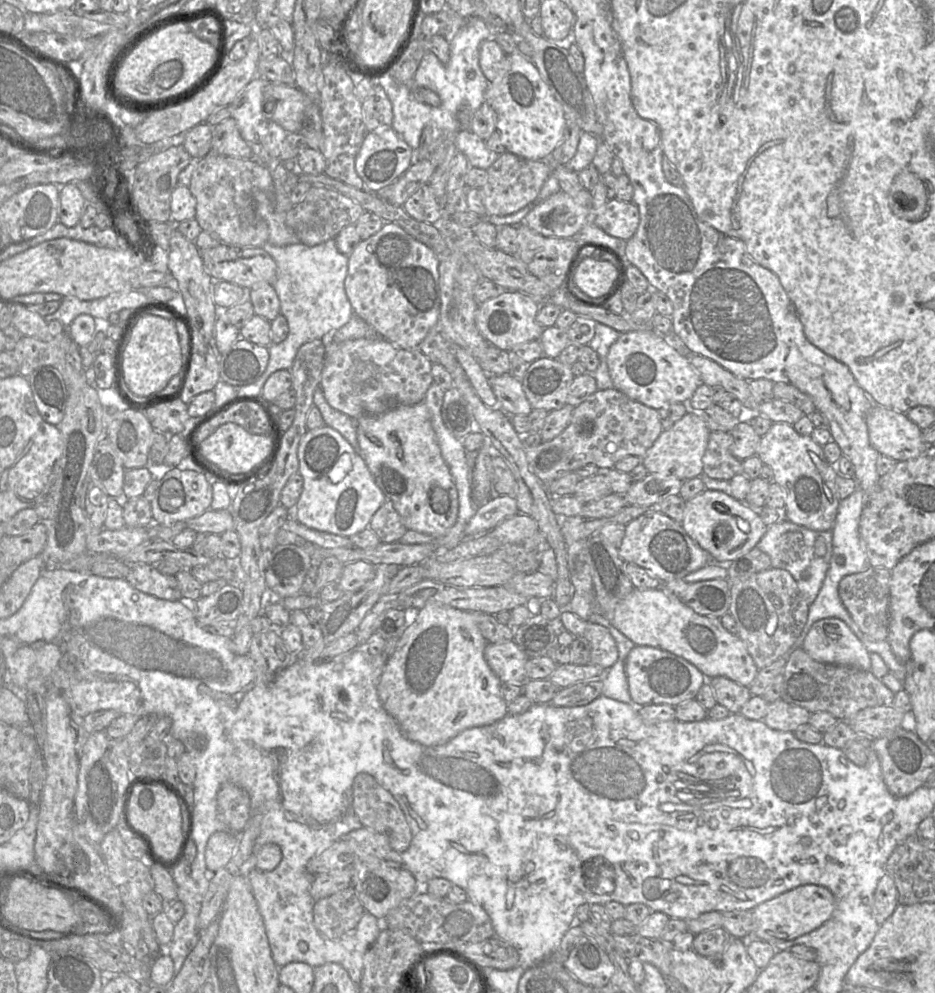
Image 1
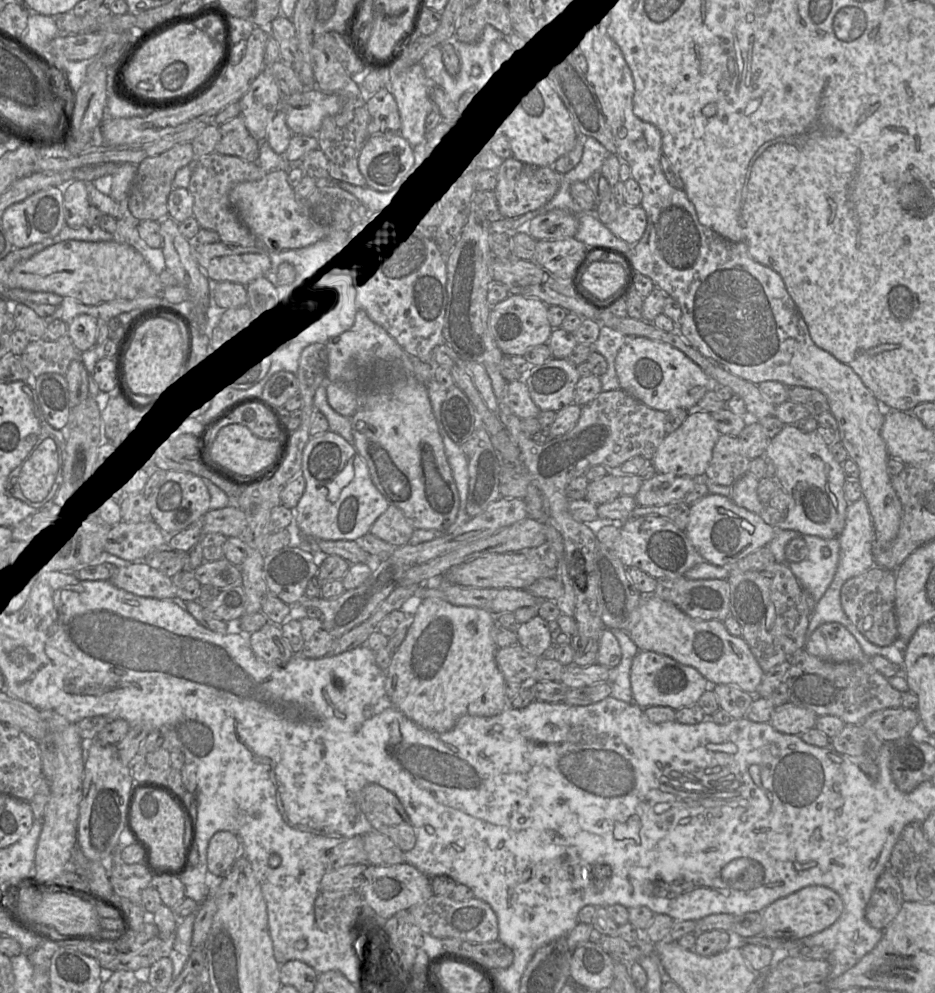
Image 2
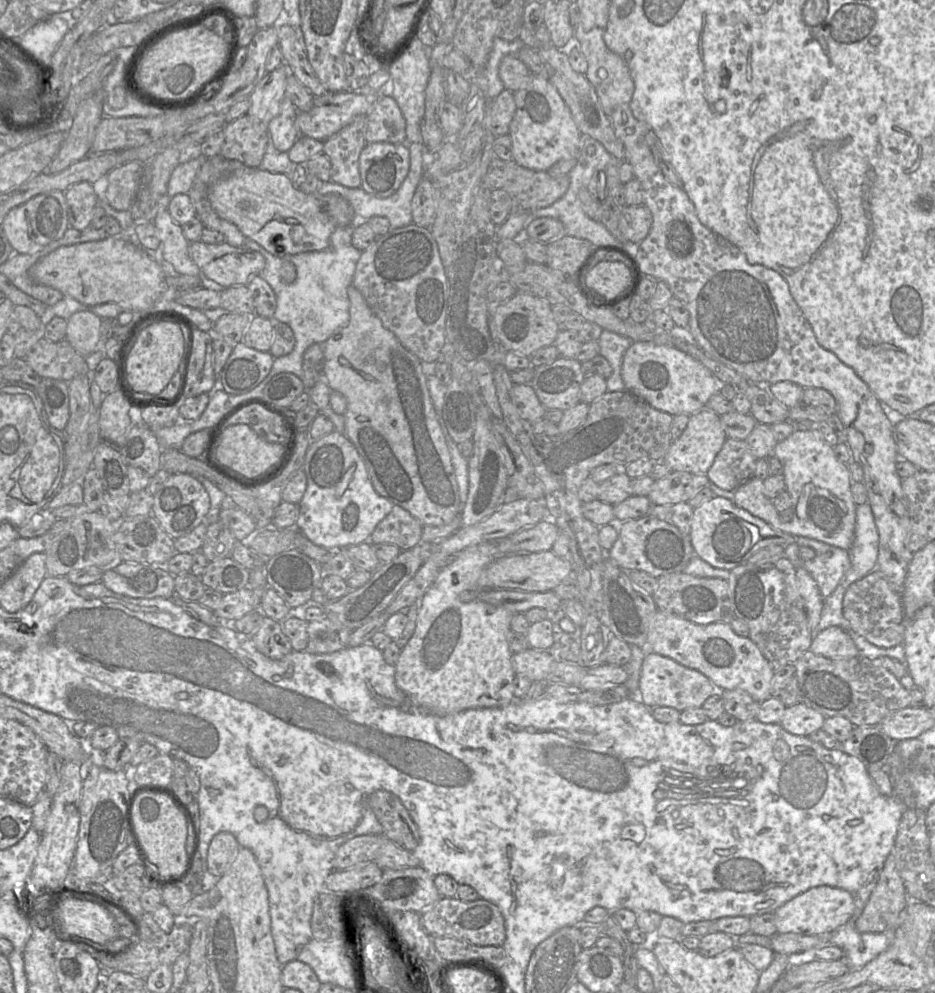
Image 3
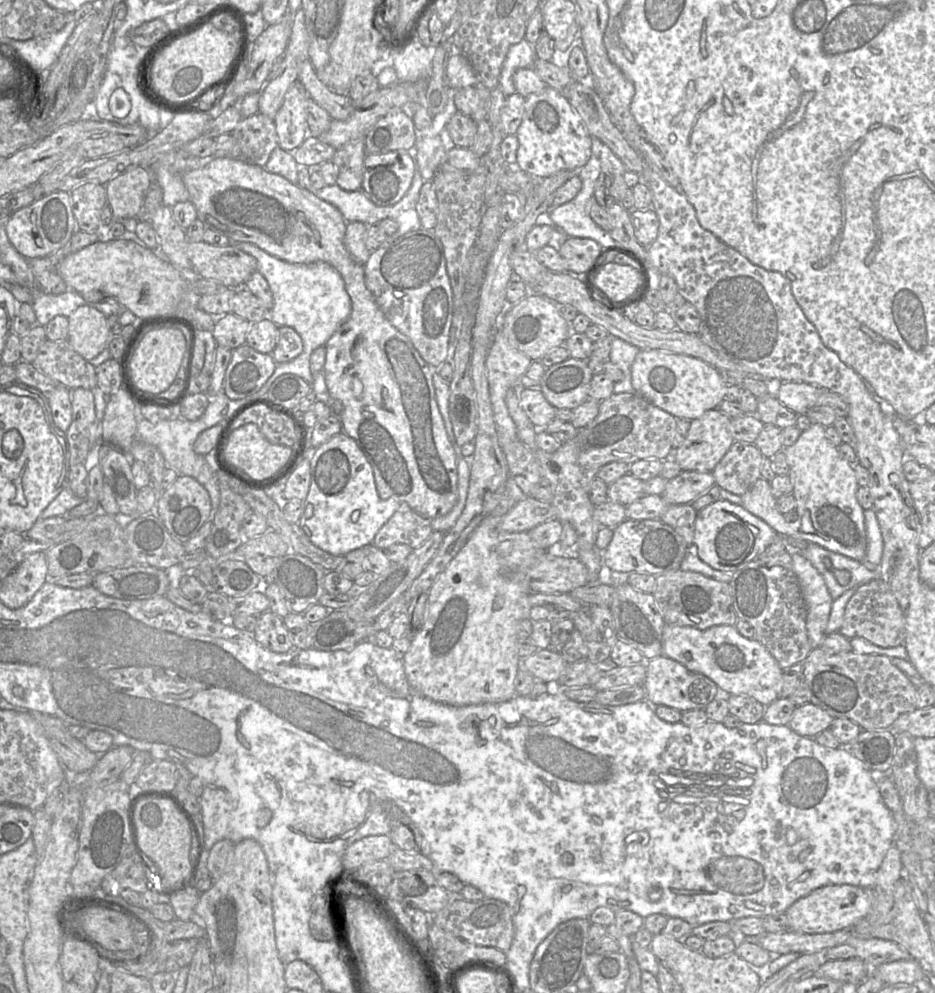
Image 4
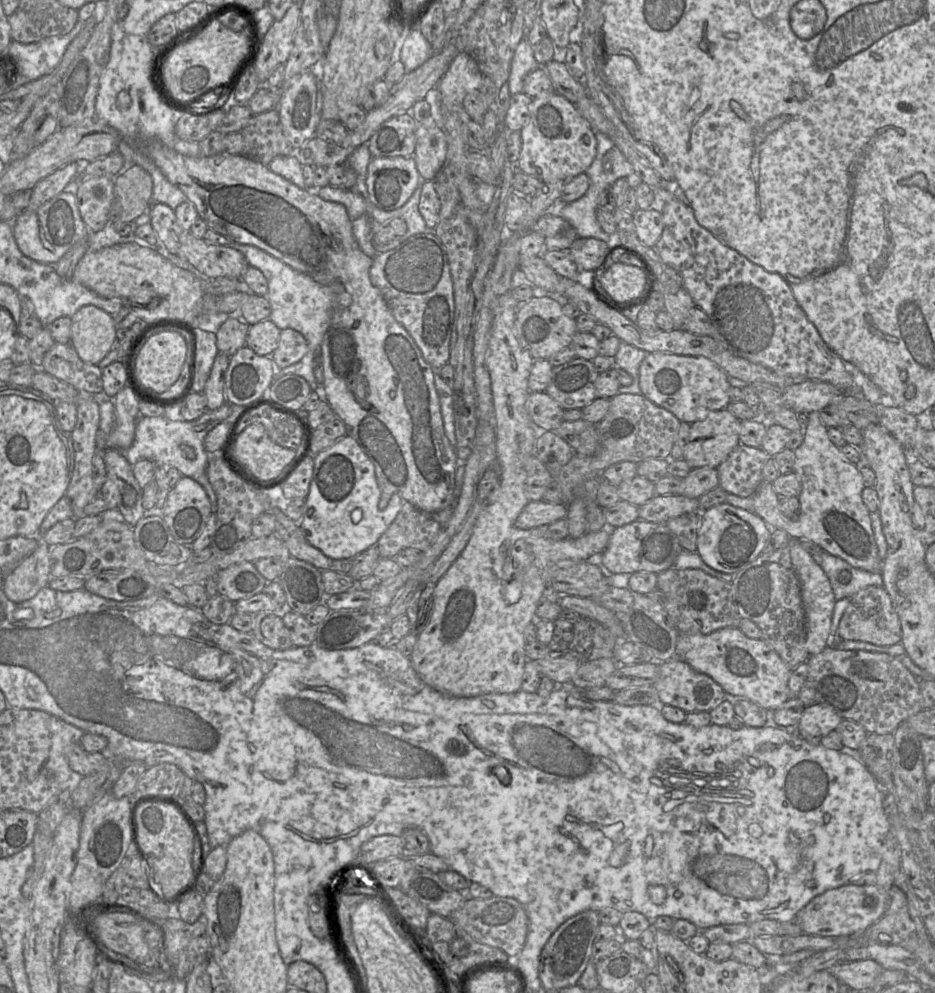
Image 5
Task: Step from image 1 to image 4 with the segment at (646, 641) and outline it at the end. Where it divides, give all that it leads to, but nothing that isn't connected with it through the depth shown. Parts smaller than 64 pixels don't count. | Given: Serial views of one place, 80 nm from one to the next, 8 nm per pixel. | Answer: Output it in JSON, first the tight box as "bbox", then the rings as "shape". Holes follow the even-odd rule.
{"bbox":[662,624,783,706],"shape":[[[666,624],[662,634],[662,647],[662,656],[681,663],[692,672],[705,675],[730,695],[746,695],[764,706],[779,698],[783,669],[760,642],[742,636],[735,626],[718,625],[699,630],[689,626]]]}

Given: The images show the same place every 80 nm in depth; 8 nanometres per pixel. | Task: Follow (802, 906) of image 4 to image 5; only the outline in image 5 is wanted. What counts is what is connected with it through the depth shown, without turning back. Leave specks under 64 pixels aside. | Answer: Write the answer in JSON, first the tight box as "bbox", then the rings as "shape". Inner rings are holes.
{"bbox":[796,884,887,937],"shape":[[[848,884],[816,896],[798,912],[796,918],[802,928],[802,934],[823,937],[851,936],[863,932],[879,920],[887,908],[887,893],[876,884]]]}

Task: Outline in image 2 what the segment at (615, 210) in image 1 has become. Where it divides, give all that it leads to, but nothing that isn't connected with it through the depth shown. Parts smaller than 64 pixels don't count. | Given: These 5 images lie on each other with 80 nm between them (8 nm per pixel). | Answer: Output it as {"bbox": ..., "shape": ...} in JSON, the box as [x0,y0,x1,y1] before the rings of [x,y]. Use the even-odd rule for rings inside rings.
{"bbox":[606,204,647,245],"shape":[[[621,204],[617,208],[614,220],[606,224],[606,227],[618,238],[629,245],[634,245],[645,233],[647,215],[641,205]]]}

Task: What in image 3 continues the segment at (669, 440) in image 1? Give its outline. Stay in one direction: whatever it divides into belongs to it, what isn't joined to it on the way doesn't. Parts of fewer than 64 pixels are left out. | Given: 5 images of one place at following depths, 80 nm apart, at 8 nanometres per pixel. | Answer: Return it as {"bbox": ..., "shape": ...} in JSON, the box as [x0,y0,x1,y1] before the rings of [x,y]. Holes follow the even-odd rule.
{"bbox":[662,409,726,475],"shape":[[[702,409],[691,415],[686,429],[680,438],[671,444],[662,462],[674,472],[707,475],[726,439],[720,416],[710,409]]]}

